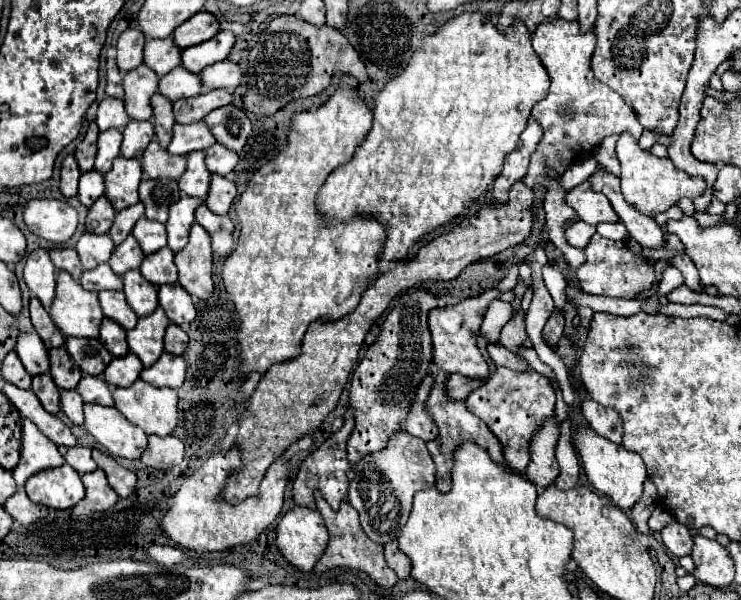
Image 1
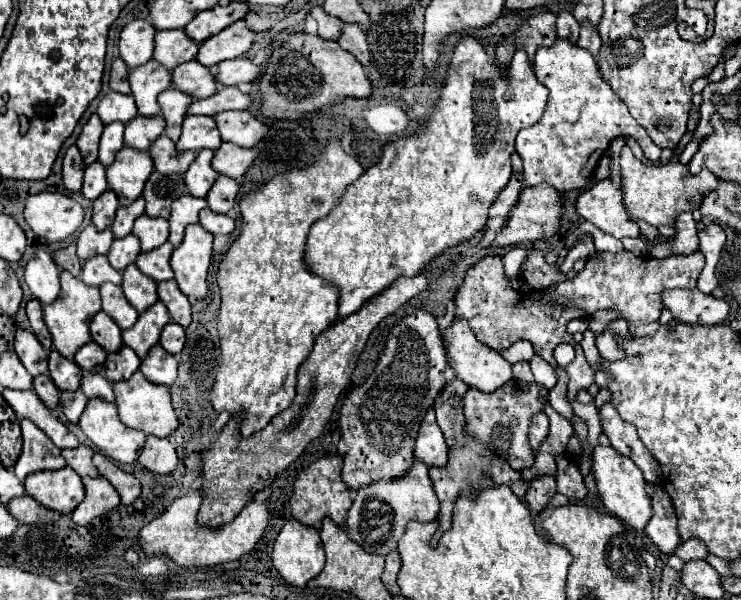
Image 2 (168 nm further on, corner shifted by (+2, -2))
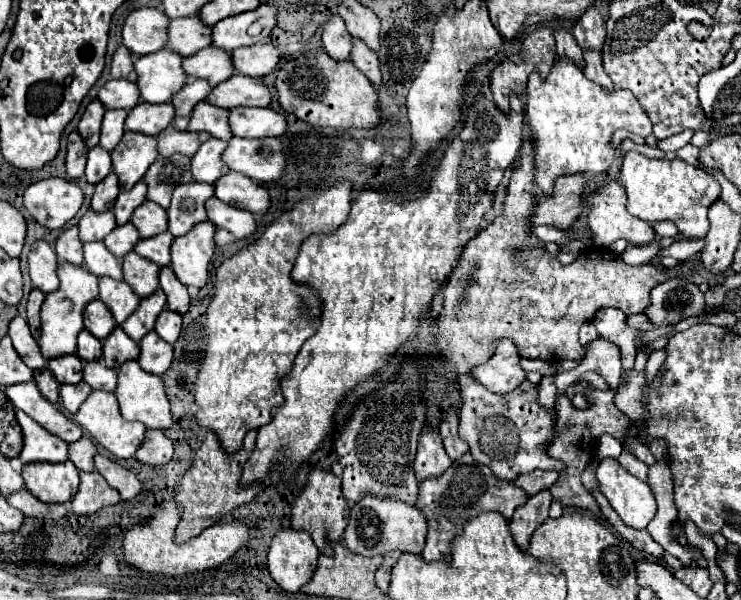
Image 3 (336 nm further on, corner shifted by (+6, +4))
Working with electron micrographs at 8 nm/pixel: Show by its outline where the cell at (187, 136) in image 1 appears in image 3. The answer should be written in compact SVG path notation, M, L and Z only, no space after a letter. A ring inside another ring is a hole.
M200 101L194 107L188 123L188 131L194 131L194 133L206 131L210 133L210 137L216 137L222 141L232 139L232 131L228 129L228 111L220 107L212 107L206 101Z

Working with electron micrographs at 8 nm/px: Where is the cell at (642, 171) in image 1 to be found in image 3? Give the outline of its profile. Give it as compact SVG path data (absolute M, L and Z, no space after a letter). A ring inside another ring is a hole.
M628 151L622 161L620 181L626 187L626 209L648 223L674 221L678 231L688 239L700 239L708 233L708 205L720 197L720 183L714 175L688 165L682 159L648 159L636 151Z

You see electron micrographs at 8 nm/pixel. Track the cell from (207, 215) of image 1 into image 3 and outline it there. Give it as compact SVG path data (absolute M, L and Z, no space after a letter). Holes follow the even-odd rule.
M210 197L206 201L206 213L208 213L208 221L212 221L216 227L228 229L238 239L250 237L256 229L256 217L252 213L224 205L216 197Z

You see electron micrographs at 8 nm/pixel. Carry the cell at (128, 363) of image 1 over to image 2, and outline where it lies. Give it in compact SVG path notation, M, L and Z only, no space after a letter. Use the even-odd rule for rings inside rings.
M122 345L120 351L108 353L108 359L106 359L106 377L110 381L128 379L134 371L138 371L138 367L140 367L138 355L130 347Z

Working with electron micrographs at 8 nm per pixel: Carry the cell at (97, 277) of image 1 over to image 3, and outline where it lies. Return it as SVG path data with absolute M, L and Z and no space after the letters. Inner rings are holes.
M102 241L84 245L84 267L96 277L112 277L116 281L122 279L122 265L112 253L104 247Z

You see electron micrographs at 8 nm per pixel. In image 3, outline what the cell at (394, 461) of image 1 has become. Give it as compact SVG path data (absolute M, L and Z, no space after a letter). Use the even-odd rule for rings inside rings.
M370 495L370 497L362 497L358 503L350 507L350 519L344 529L342 541L354 553L360 553L366 557L384 555L394 549L412 551L418 555L422 553L426 533L428 533L426 515L416 505L408 505L398 499L378 499Z

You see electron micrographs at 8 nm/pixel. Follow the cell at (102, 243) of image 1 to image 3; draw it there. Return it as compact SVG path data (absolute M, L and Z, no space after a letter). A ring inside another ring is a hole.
M92 209L86 211L86 215L80 219L78 229L80 229L80 241L102 241L112 229L116 227L114 213L94 213Z

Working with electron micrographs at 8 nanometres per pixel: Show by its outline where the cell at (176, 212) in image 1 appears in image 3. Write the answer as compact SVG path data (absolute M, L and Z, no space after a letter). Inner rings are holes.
M184 183L178 185L172 203L168 207L168 231L178 237L186 235L196 223L206 219L204 201L214 195L214 185L208 183Z

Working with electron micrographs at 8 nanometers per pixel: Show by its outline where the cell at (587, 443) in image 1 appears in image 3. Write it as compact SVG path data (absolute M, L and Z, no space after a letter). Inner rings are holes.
M602 459L596 477L608 503L628 527L644 529L652 521L656 515L656 499L650 485L630 475L618 459Z

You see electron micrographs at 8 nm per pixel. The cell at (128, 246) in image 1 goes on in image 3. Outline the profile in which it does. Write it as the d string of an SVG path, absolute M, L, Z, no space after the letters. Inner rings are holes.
M126 223L126 225L122 225L122 227L116 227L106 239L104 239L104 245L106 245L106 249L114 255L114 257L118 257L118 259L122 259L126 253L130 253L132 249L134 249L134 245L138 243L138 239L140 239L140 235L138 235L138 231L136 231L136 227L132 225L132 223Z

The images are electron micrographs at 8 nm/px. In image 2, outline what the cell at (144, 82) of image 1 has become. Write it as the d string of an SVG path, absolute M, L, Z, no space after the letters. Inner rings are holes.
M150 59L148 63L130 69L128 81L130 81L132 95L136 99L140 115L146 115L146 117L160 115L158 95L170 87L172 71L156 63L156 59Z

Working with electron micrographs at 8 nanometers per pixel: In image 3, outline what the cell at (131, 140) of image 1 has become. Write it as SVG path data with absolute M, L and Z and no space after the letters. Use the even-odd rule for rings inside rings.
M138 103L132 111L128 111L126 117L126 129L134 133L146 133L146 135L158 135L164 131L174 117L172 103L160 103L160 105L148 105Z

